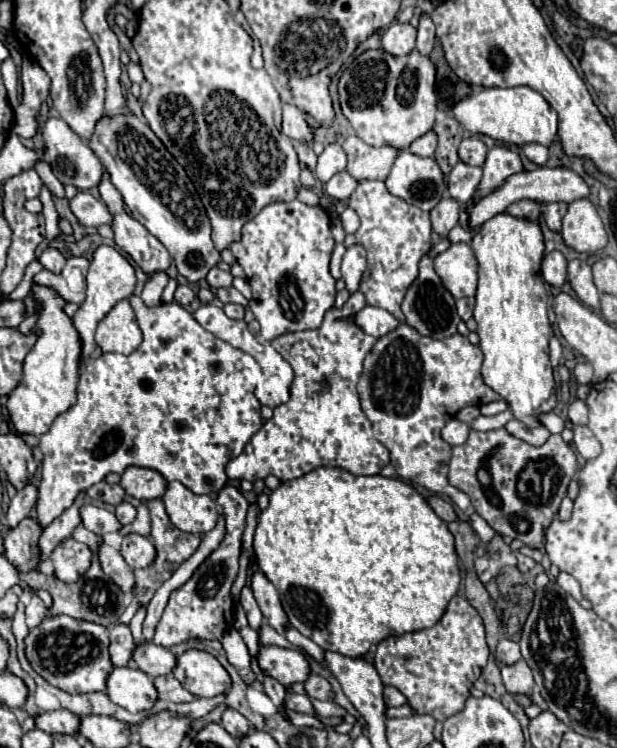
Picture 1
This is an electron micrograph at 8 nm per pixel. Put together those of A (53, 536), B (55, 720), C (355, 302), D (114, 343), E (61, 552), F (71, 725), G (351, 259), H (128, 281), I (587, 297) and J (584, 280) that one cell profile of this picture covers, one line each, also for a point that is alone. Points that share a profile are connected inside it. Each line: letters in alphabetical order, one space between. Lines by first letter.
A
B F
C
D
E
G
H
I J

